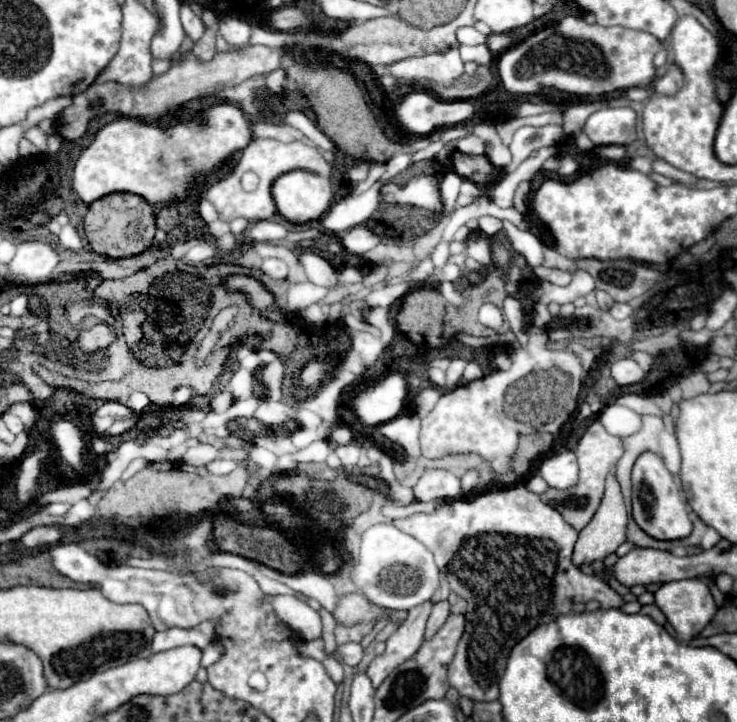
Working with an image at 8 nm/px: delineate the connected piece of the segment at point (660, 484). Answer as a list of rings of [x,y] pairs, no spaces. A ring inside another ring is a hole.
[[[644,452],[632,472],[632,508],[634,508],[634,522],[644,530],[648,536],[656,540],[682,540],[688,538],[692,532],[692,522],[686,510],[686,502],[680,496],[680,488],[674,482],[674,476],[668,472],[664,462],[652,454]]]

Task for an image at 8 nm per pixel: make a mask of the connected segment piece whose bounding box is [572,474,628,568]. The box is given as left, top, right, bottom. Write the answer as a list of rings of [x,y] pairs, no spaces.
[[[610,474],[606,480],[606,492],[602,498],[602,504],[598,508],[598,512],[594,514],[594,518],[586,524],[586,528],[582,528],[580,538],[574,546],[574,554],[572,554],[572,564],[576,568],[582,568],[584,564],[592,564],[596,560],[604,560],[608,554],[614,554],[616,548],[626,542],[626,524],[628,524],[628,516],[626,516],[626,508],[624,508],[624,500],[622,500],[622,492],[618,488],[618,482],[614,480],[614,476]]]

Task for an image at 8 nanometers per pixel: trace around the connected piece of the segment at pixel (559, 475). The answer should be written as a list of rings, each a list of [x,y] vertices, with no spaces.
[[[562,448],[558,454],[544,458],[538,466],[538,474],[548,482],[548,486],[564,490],[578,484],[578,462],[576,454]]]

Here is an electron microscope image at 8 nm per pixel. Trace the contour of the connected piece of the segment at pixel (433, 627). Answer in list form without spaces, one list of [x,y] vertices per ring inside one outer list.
[[[446,600],[434,604],[432,614],[430,614],[430,618],[428,618],[428,624],[426,624],[426,632],[424,632],[424,638],[426,638],[426,640],[430,640],[430,638],[440,630],[440,626],[446,622],[448,614],[450,614],[450,612],[448,612],[448,602],[446,602]]]

